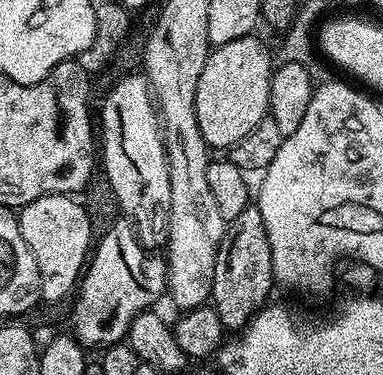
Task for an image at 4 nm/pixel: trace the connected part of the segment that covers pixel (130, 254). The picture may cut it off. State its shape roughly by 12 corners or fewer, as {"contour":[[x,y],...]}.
{"contour":[[128,220],[100,234],[75,290],[83,347],[126,340],[167,265]]}

